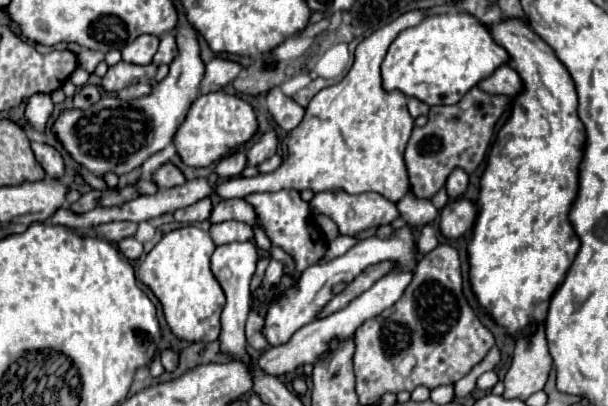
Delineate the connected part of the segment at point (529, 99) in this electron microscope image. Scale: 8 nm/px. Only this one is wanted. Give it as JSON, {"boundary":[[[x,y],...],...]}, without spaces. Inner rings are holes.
{"boundary":[[[504,20],[488,28],[496,44],[510,54],[512,62],[508,66],[522,76],[524,90],[512,102],[512,114],[492,144],[488,166],[480,180],[478,214],[468,244],[468,262],[470,284],[478,304],[508,336],[514,336],[530,334],[544,322],[548,312],[546,302],[552,298],[578,254],[580,240],[572,230],[568,212],[578,196],[578,166],[584,156],[586,132],[576,112],[578,98],[574,82],[554,50],[522,20]]]}

